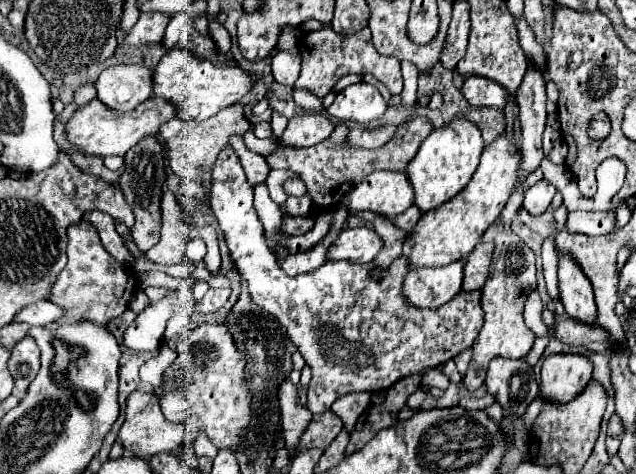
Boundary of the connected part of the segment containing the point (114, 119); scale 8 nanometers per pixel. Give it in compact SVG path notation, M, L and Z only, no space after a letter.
M151 97L129 113L113 113L113 109L105 109L101 101L93 99L87 105L77 107L73 117L65 125L65 133L67 133L67 141L83 155L89 157L125 155L143 137L157 135L159 127L169 119L173 119L173 107L167 101L161 101L161 97Z

